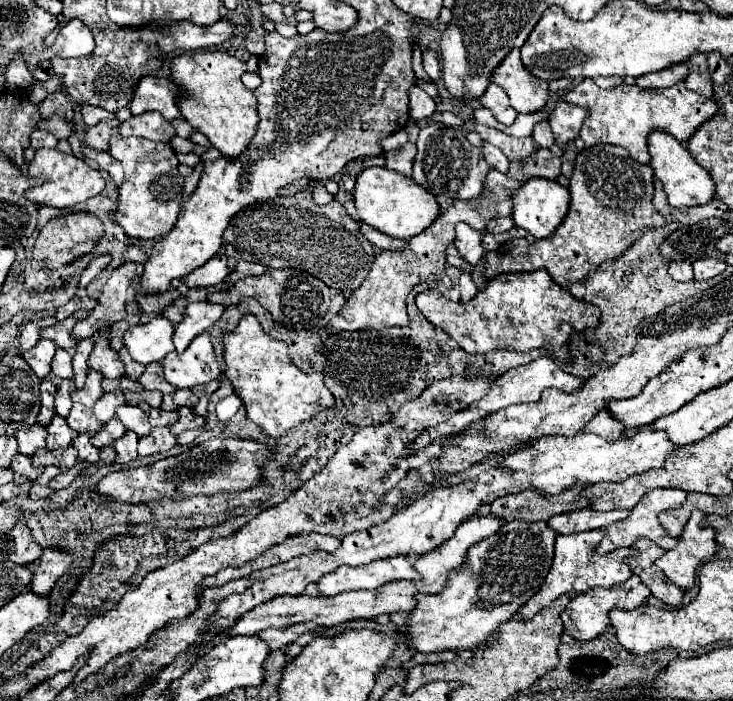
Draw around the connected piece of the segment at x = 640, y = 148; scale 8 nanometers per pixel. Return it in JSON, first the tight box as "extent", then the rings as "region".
{"extent":[563,78,717,164],"region":[[[583,78],[573,90],[565,92],[563,100],[587,110],[587,118],[579,134],[585,146],[615,144],[625,148],[629,156],[641,164],[650,162],[647,139],[653,130],[667,132],[685,144],[703,122],[717,114],[717,104],[709,98],[701,98],[699,94],[689,92],[685,82],[677,82],[675,86],[663,90],[643,90],[637,84],[621,84],[613,90],[601,90],[593,80]]]}

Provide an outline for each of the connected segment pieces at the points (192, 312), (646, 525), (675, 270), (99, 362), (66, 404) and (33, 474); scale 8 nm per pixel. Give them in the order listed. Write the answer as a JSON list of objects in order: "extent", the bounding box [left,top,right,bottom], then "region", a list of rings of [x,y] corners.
[{"extent":[173,302,225,352],"region":[[[195,302],[195,304],[189,304],[185,308],[183,320],[175,326],[175,332],[173,332],[175,350],[177,352],[183,352],[197,334],[205,332],[207,328],[211,328],[221,318],[223,310],[225,310],[223,306],[211,304],[211,302]]]},{"extent":[595,488,685,554],"region":[[[657,488],[657,490],[649,490],[635,508],[631,508],[629,516],[621,522],[615,522],[611,526],[605,526],[605,536],[601,538],[601,542],[595,546],[595,552],[597,554],[607,554],[611,550],[617,550],[617,548],[623,548],[623,546],[633,546],[633,542],[637,542],[639,538],[649,538],[653,540],[659,548],[663,550],[671,550],[673,546],[677,546],[677,538],[669,538],[669,534],[661,528],[657,516],[659,512],[663,510],[677,510],[681,506],[681,502],[685,502],[685,492],[683,490],[673,490],[673,488]]]},{"extent":[669,260,693,280],"region":[[[685,260],[671,262],[669,264],[669,274],[673,276],[673,280],[693,280],[693,266]]]},{"extent":[87,330,125,378],"region":[[[99,330],[97,334],[93,334],[91,340],[95,346],[87,360],[87,366],[101,372],[105,378],[121,378],[125,368],[119,360],[119,354],[109,346],[109,330]]]},{"extent":[55,380,75,418],"region":[[[63,380],[61,386],[57,388],[57,394],[55,394],[55,410],[63,418],[69,416],[69,410],[71,410],[71,392],[73,390],[75,390],[73,380]]]},{"extent":[11,454,43,484],"region":[[[17,454],[17,456],[13,458],[13,462],[11,462],[11,470],[15,472],[15,480],[13,480],[13,482],[15,482],[15,484],[23,484],[23,482],[27,482],[27,480],[33,482],[33,480],[41,474],[43,468],[33,468],[29,456]]]}]

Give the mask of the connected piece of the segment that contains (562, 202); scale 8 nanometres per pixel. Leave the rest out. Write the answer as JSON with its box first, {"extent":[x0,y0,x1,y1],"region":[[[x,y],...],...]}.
{"extent":[513,178,569,240],"region":[[[531,178],[519,190],[513,192],[513,222],[525,228],[537,240],[549,238],[563,222],[567,210],[569,210],[569,190],[555,180]]]}

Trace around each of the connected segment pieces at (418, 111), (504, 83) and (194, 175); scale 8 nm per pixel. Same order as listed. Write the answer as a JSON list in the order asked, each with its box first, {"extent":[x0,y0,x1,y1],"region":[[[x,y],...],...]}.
[{"extent":[411,86,435,120],"region":[[[419,86],[411,88],[411,118],[425,120],[435,112],[435,102],[429,94],[425,94]]]},{"extent":[493,50,549,114],"region":[[[511,50],[509,58],[505,58],[505,62],[497,68],[497,74],[493,74],[493,82],[507,92],[511,106],[519,114],[539,112],[547,104],[549,82],[533,76],[523,66],[519,50]]]},{"extent":[179,162,203,196],"region":[[[199,162],[193,168],[191,166],[185,166],[185,164],[179,164],[179,172],[181,172],[183,180],[185,180],[185,194],[191,196],[193,190],[195,190],[195,186],[197,186],[197,182],[199,182],[201,172],[203,172],[203,162]]]}]

